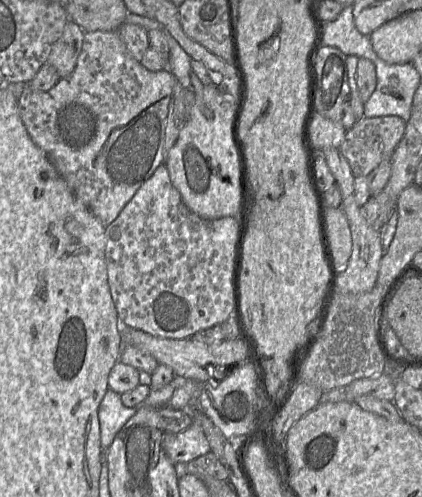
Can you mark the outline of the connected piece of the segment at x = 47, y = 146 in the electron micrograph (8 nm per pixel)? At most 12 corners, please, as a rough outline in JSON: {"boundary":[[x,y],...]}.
{"boundary":[[117,31],[18,112],[104,227],[165,164],[175,76]]}

